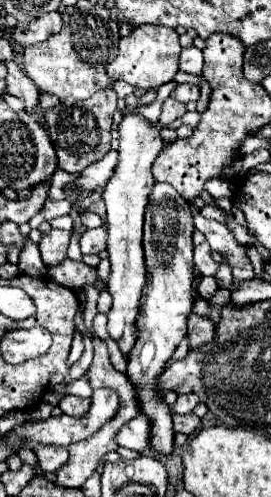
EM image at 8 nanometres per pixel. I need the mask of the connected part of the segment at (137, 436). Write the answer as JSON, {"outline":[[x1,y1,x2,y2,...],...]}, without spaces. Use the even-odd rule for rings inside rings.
{"outline":[[137,415,119,429,119,433,115,435,115,441,119,447,143,451,149,447,149,429,151,429,149,419,145,415]]}

